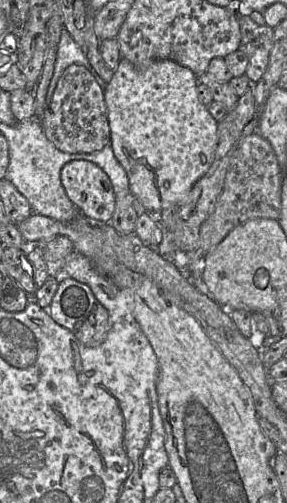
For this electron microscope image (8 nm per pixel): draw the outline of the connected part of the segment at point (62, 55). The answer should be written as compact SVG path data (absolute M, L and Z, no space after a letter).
M65 27L62 29L60 41L57 48L56 61L54 65L54 73L51 78L49 88L46 95L47 105L51 101L53 92L56 88L57 82L64 70L72 65L79 64L85 66L90 73L93 73L98 82L105 87L106 83L98 75L98 73L91 66L89 60L84 54L82 48L74 41L70 33Z

